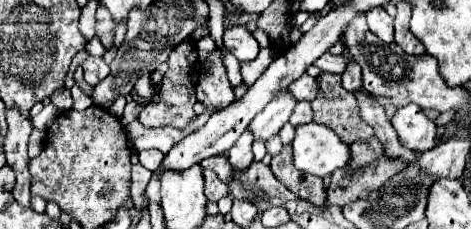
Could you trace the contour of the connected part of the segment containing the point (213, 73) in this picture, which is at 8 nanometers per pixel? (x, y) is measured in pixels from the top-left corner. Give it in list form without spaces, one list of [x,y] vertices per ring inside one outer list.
[[[219,49],[211,51],[207,61],[199,63],[197,75],[197,99],[209,109],[223,109],[235,101],[233,89],[227,79],[227,69],[223,65],[223,53]]]

